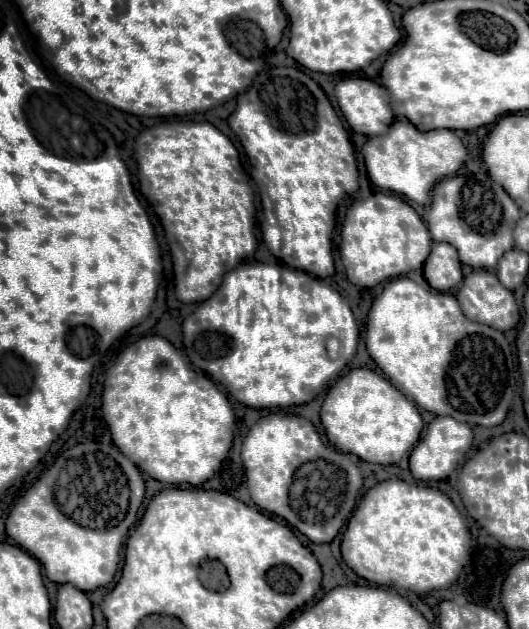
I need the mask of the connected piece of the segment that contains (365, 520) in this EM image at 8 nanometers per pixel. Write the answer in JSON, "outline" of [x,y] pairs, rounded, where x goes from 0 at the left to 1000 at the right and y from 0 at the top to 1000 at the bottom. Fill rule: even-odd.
{"outline":[[[733,762],[684,790],[647,854],[650,895],[703,930],[802,946],[851,933],[873,901],[888,866],[888,844],[862,803],[828,777]]]}

